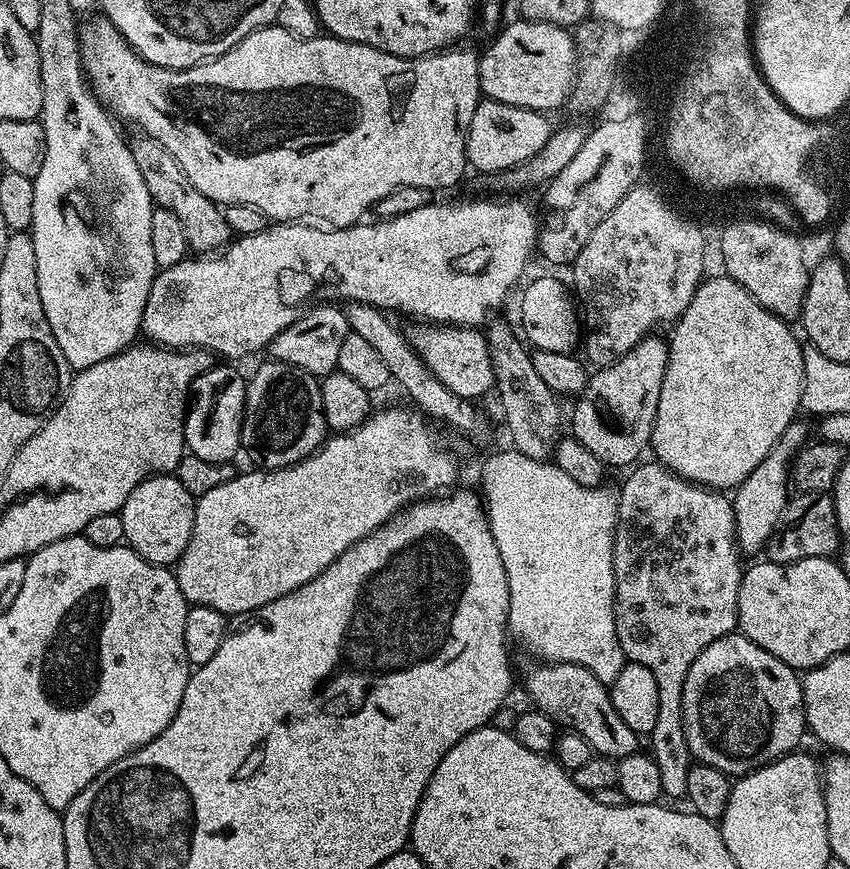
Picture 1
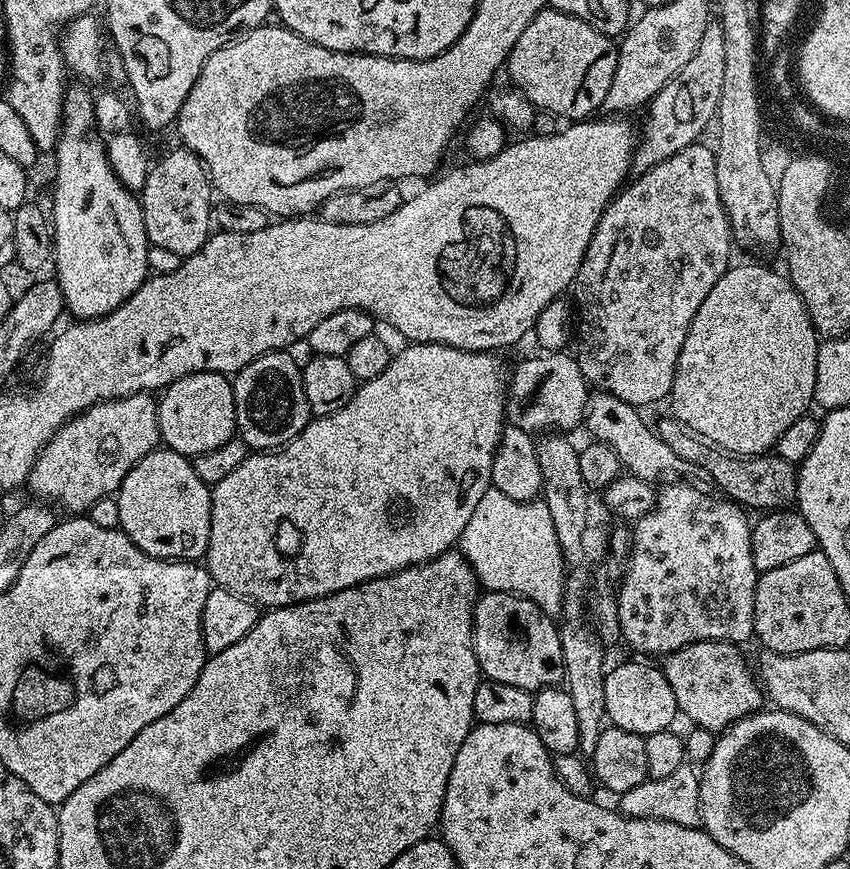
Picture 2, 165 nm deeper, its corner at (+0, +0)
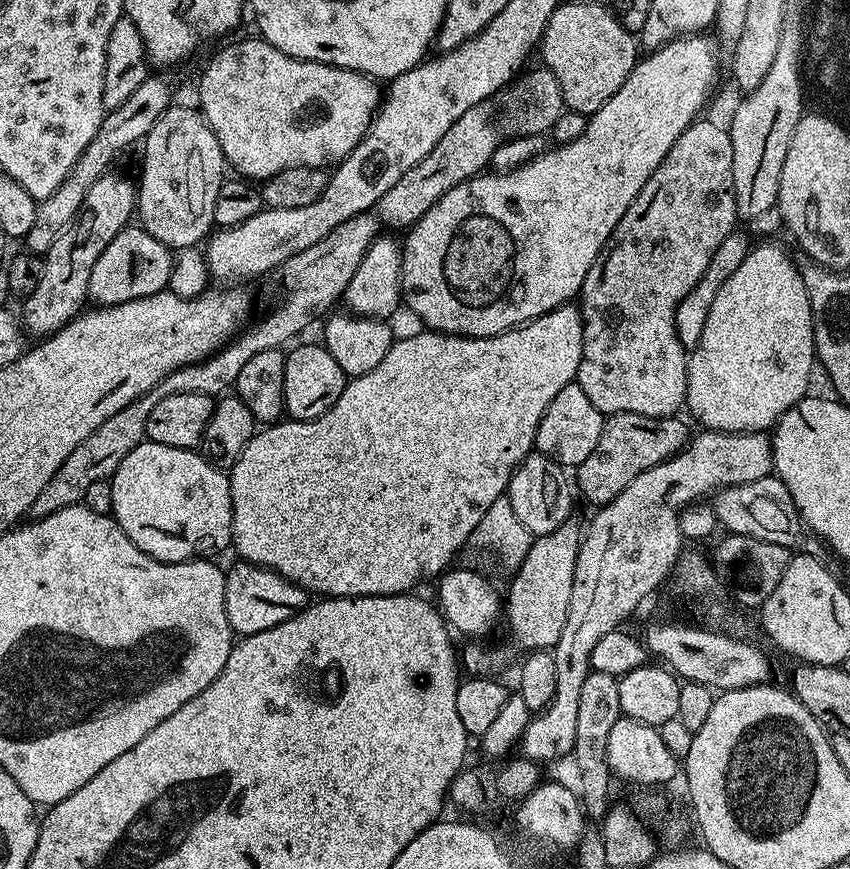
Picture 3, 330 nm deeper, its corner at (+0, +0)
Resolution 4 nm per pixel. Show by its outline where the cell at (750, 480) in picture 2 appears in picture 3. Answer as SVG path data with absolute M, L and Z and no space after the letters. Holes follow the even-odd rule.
M613 412L604 421L604 429L602 430L602 438L598 438L598 446L594 446L594 451L586 457L586 462L577 464L574 469L574 484L586 499L592 503L592 506L608 504L618 494L622 494L622 490L626 490L626 486L630 486L630 482L634 482L634 478L638 478L638 474L642 474L642 470L650 470L650 466L658 466L663 460L668 460L675 456L690 439L690 431L686 425L680 421L679 415L675 416L647 416L646 414L630 414L629 412Z

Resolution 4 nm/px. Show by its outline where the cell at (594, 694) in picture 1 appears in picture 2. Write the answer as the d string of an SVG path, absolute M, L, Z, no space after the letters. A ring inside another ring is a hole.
M485 591L476 601L472 621L472 641L481 673L494 682L506 682L533 694L541 688L555 688L564 679L564 659L562 642L557 621L549 613L543 612L525 596L515 596L512 592Z

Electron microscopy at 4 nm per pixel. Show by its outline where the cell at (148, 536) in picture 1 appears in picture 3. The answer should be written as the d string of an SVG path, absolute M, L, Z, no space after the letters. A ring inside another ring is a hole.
M145 439L144 443L134 446L126 458L118 466L118 470L110 478L112 485L112 516L117 526L138 546L146 555L154 557L155 560L163 560L165 564L177 564L183 560L195 560L197 558L215 557L215 552L226 549L232 543L232 491L230 490L230 476L227 471L221 470L200 455L199 451L190 448L175 448L159 444L153 440Z

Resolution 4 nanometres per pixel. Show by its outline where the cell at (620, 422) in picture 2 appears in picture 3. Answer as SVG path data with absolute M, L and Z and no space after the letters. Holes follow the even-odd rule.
M775 474L758 478L758 482L721 488L715 493L714 507L719 527L725 533L749 536L762 542L774 542L774 546L782 546L789 550L803 549L800 547L804 544L806 525L800 518L800 512L796 509L790 490Z

